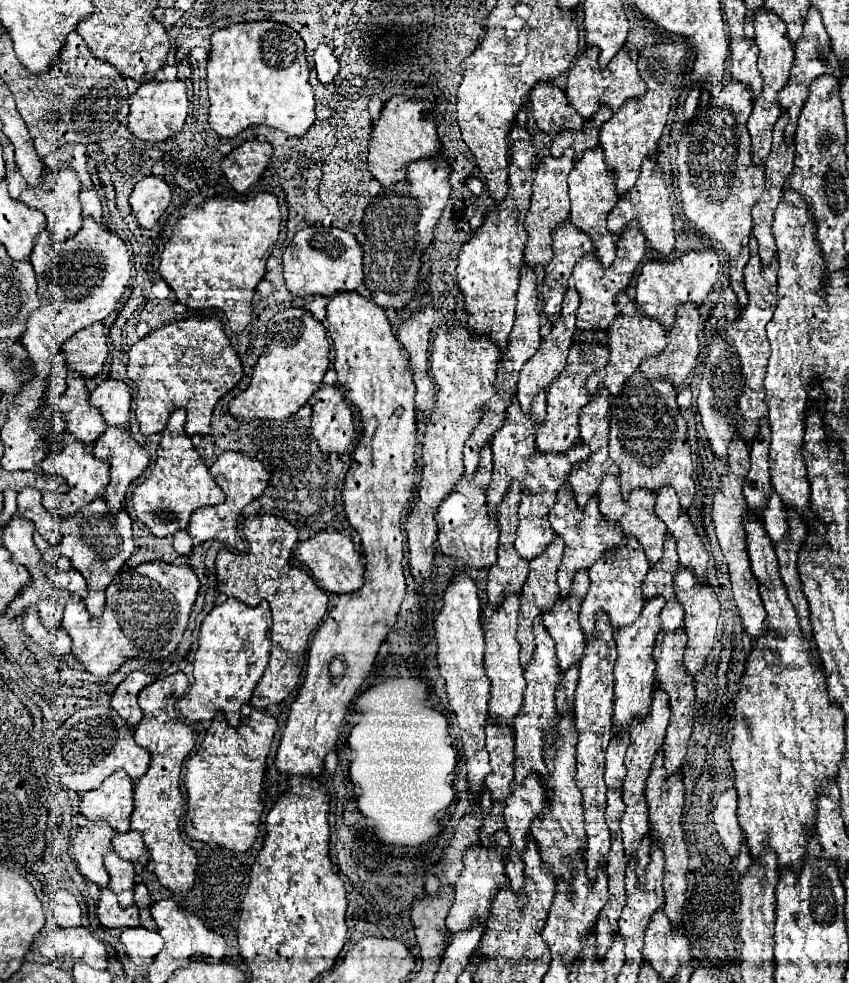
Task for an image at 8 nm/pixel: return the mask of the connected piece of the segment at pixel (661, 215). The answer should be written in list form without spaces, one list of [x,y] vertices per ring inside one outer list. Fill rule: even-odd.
[[[647,158],[643,162],[643,168],[641,168],[641,174],[639,174],[639,180],[635,184],[635,188],[631,192],[627,192],[627,196],[619,198],[619,202],[615,204],[615,208],[611,210],[611,216],[607,218],[607,228],[611,234],[615,236],[621,236],[623,228],[637,220],[639,226],[641,226],[641,232],[645,236],[645,240],[649,242],[649,246],[663,254],[663,256],[669,256],[675,252],[675,244],[677,244],[677,236],[675,236],[675,216],[677,212],[681,212],[684,215],[682,210],[681,196],[676,196],[674,194],[673,188],[673,178],[672,178],[672,192],[670,193],[665,180],[663,180],[663,172],[661,168],[657,166],[657,162],[653,158]],[[678,197],[678,198],[676,198]],[[680,203],[681,205],[678,205]]]

